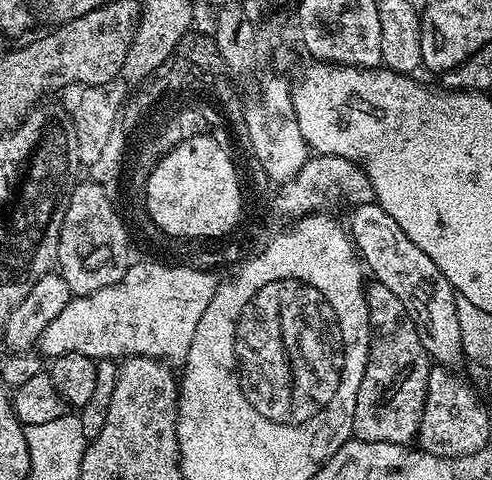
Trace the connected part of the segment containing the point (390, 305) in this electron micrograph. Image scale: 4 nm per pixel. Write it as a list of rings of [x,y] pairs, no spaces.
[[[373,280],[364,294],[370,315],[372,346],[368,349],[368,366],[362,375],[362,387],[358,387],[352,437],[370,443],[408,445],[417,440],[424,404],[428,401],[430,358],[426,348],[422,347],[414,319],[389,288]]]

